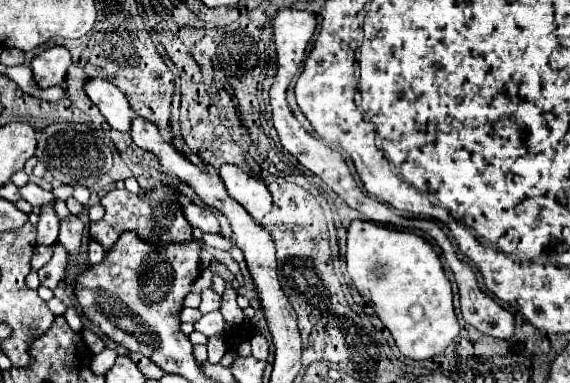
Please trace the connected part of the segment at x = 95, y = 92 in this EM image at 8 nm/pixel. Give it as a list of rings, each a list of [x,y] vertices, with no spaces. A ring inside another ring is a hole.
[[[94,77],[84,83],[84,91],[90,97],[90,101],[100,109],[100,113],[106,117],[112,129],[124,133],[128,131],[134,111],[130,109],[124,93],[114,83],[102,77]]]

